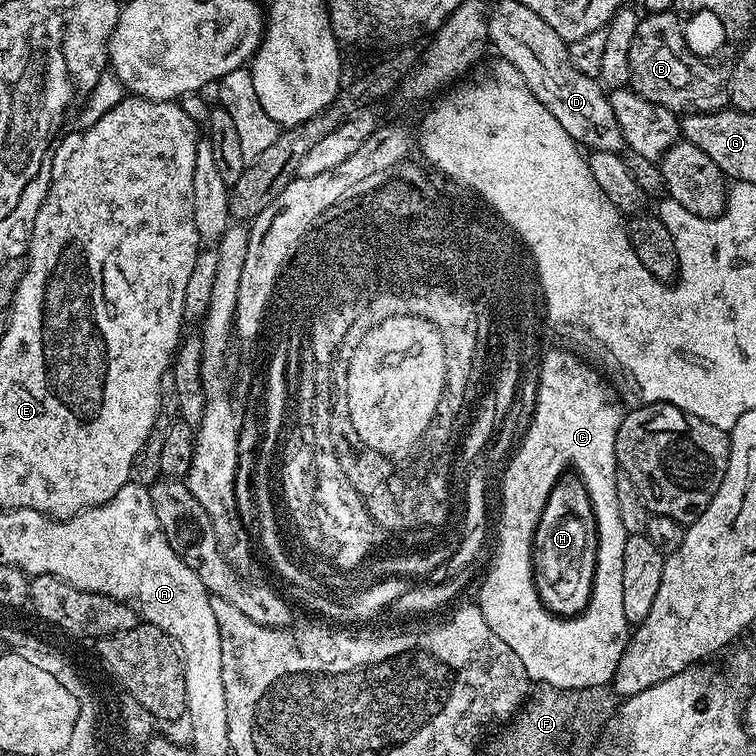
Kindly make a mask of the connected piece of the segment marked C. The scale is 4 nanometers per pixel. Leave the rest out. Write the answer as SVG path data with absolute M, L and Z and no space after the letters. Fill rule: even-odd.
M552 348L544 356L544 361L540 364L540 385L536 388L536 409L532 412L532 421L528 424L528 429L524 432L524 441L520 444L520 449L512 456L512 461L508 464L508 469L504 472L504 485L500 488L500 532L496 536L497 552L491 557L490 563L487 565L486 571L483 573L484 585L480 588L480 597L478 603L482 610L482 618L486 618L486 623L490 625L490 630L494 630L494 634L498 634L498 638L502 638L502 642L506 642L506 646L510 646L510 650L514 650L514 654L518 654L522 666L526 666L526 674L529 681L535 682L537 685L558 686L561 688L593 688L594 686L611 685L614 678L614 670L618 668L618 658L622 658L622 654L628 645L630 635L630 625L626 618L625 612L622 611L622 553L626 550L626 542L629 534L626 527L622 524L622 513L618 504L618 489L615 486L616 476L618 473L618 465L616 462L616 435L618 434L618 426L622 419L622 411L616 405L618 396L610 387L609 381L591 363L585 362L575 351L560 348ZM573 464L575 475L584 481L586 490L590 494L590 502L592 509L596 515L596 577L592 583L592 598L588 601L587 608L578 616L565 618L549 612L545 608L544 603L540 600L540 595L536 589L536 581L532 579L532 539L536 533L536 527L540 521L542 510L546 506L546 498L550 494L554 483L555 474L564 474L569 471L568 468Z

